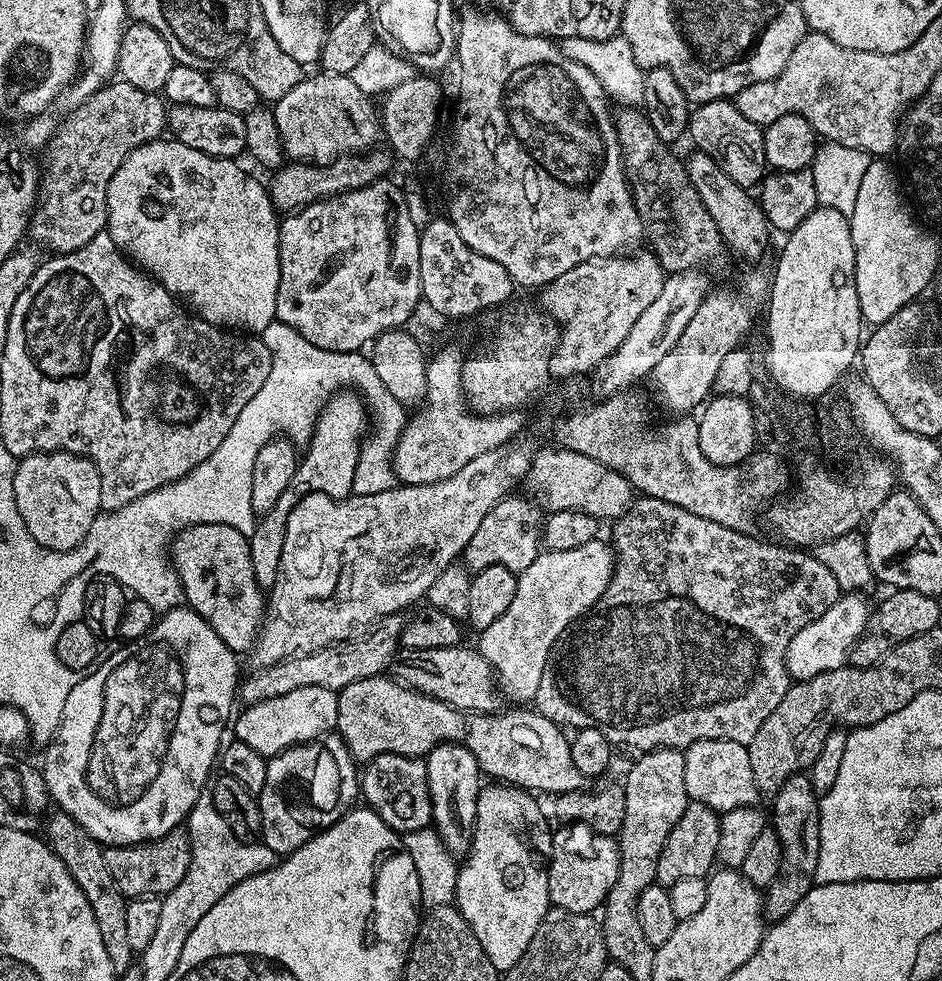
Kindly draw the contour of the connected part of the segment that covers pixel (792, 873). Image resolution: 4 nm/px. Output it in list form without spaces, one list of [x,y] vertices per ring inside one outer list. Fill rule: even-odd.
[[[797,774],[786,778],[782,786],[771,797],[771,827],[776,829],[780,843],[780,865],[774,882],[763,893],[764,915],[775,922],[786,918],[802,898],[816,884],[818,870],[818,846],[820,845],[820,796],[812,789],[812,780],[808,774]]]

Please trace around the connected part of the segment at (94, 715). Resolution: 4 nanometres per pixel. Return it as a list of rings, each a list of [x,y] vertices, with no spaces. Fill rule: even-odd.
[[[187,606],[172,608],[165,616],[163,613],[157,619],[155,626],[142,638],[120,647],[124,648],[118,649],[109,660],[102,661],[101,659],[91,669],[93,672],[89,676],[81,675],[77,679],[74,690],[70,690],[70,695],[66,698],[66,706],[62,710],[62,722],[58,726],[56,735],[43,749],[45,752],[42,775],[55,807],[70,818],[74,818],[74,822],[78,822],[78,826],[86,829],[102,846],[144,844],[148,840],[157,840],[177,831],[187,821],[194,802],[198,802],[198,798],[206,790],[207,784],[204,783],[207,782],[208,775],[212,772],[212,764],[214,768],[217,763],[218,753],[225,739],[224,719],[228,715],[229,717],[233,715],[232,703],[237,703],[238,681],[242,676],[242,671],[240,672],[239,666],[236,665],[237,653],[230,651],[226,642],[222,642],[222,638],[214,634],[212,627],[193,608]]]

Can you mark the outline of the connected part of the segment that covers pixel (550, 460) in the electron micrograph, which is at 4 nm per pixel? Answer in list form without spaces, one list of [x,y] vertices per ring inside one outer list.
[[[551,446],[535,453],[532,465],[526,477],[527,495],[548,512],[558,510],[578,510],[590,514],[597,522],[614,522],[632,505],[634,489],[622,474],[610,470],[610,466],[602,466],[602,462],[594,462],[594,458],[586,458],[586,454],[578,454],[569,448]]]

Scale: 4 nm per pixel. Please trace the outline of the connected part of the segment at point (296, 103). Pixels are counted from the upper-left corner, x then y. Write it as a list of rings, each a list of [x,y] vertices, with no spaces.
[[[333,72],[305,75],[281,100],[275,101],[274,111],[278,122],[278,134],[282,134],[284,154],[289,161],[306,164],[329,164],[340,156],[363,154],[377,147],[382,140],[382,124],[378,119],[378,108],[358,86],[354,86],[351,75],[339,76]]]

